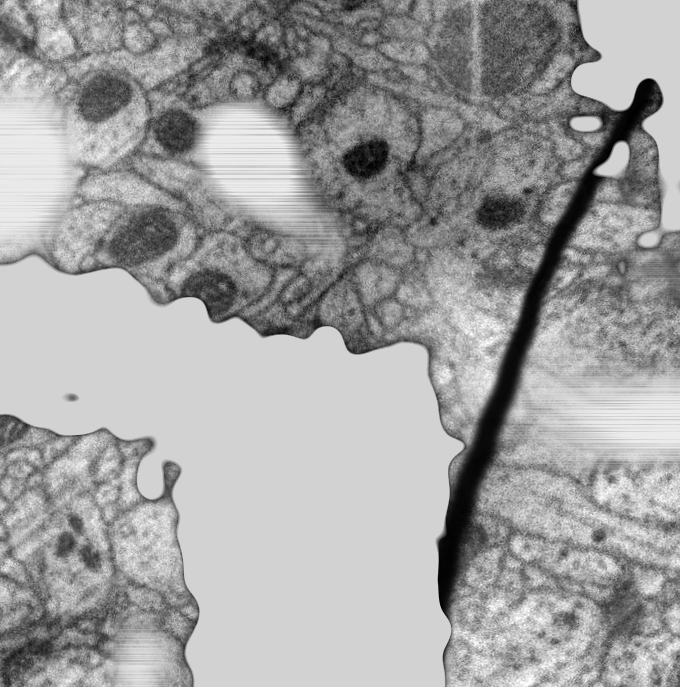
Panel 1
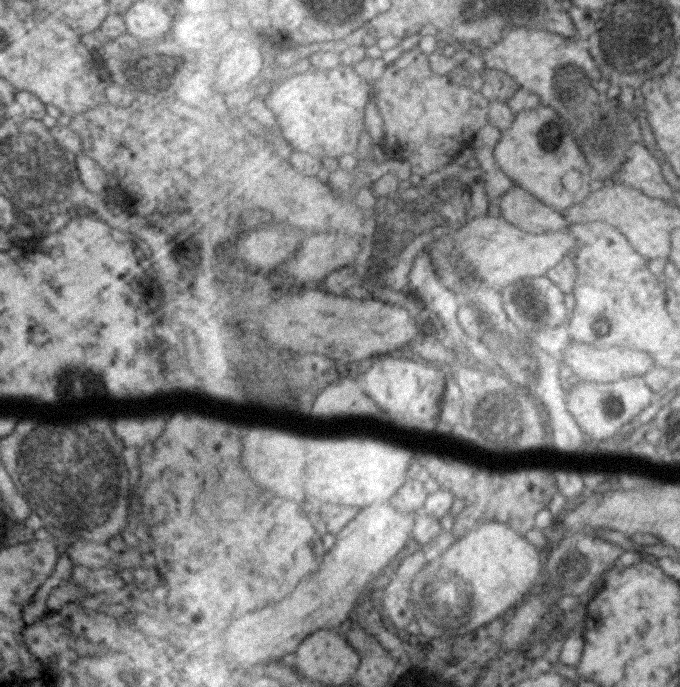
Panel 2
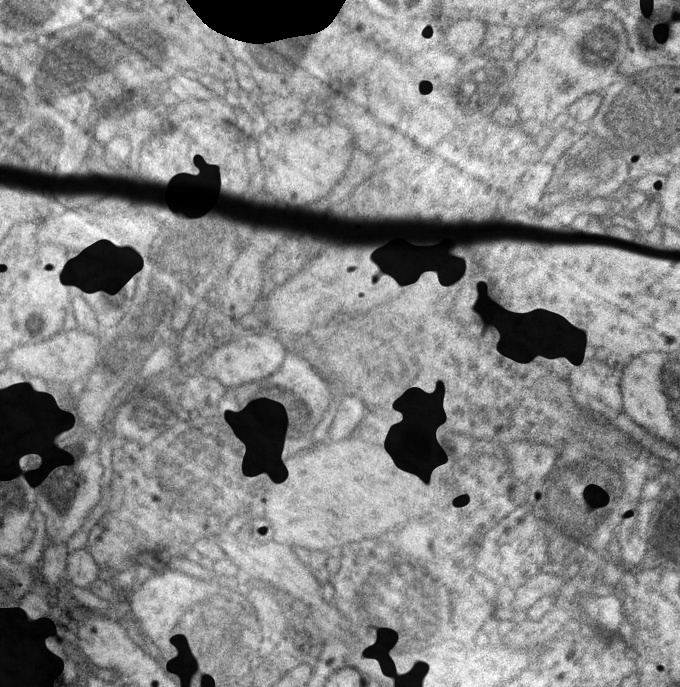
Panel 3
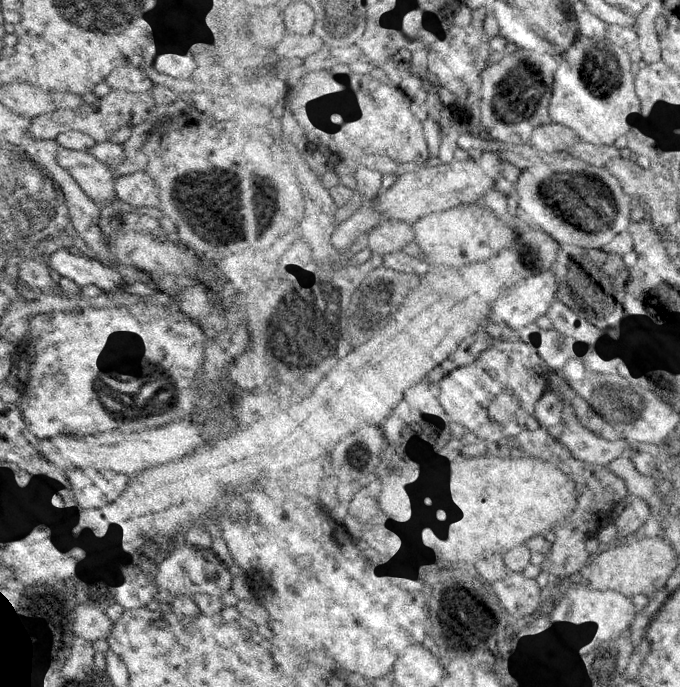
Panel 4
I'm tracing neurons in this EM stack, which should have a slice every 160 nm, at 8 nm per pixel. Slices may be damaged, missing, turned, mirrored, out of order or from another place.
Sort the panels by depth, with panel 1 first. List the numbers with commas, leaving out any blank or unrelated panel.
1, 4, 2, 3

